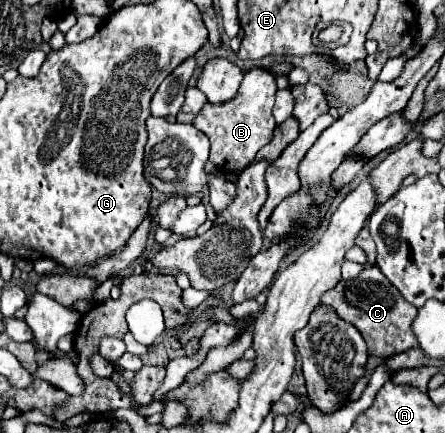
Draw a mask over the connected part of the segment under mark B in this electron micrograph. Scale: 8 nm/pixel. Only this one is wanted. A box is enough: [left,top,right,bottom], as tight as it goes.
[193,68,277,174]

